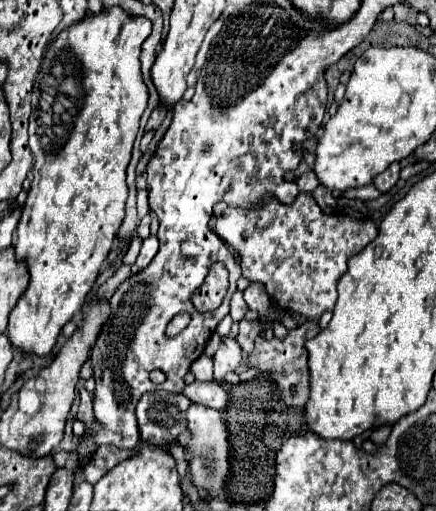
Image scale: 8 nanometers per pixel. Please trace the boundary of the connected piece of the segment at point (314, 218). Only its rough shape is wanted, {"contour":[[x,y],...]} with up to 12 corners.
{"contour":[[291,205],[227,207],[243,277],[319,321],[377,227]]}

